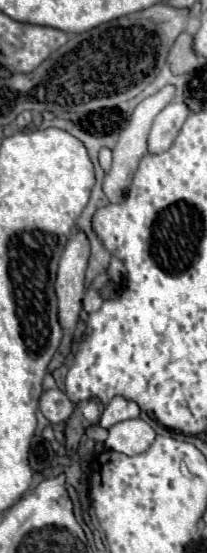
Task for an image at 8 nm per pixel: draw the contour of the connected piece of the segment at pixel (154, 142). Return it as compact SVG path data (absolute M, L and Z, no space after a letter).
M172 101L170 105L166 105L152 123L148 135L148 153L164 153L174 143L188 115L190 111L186 111L186 105L182 101Z

